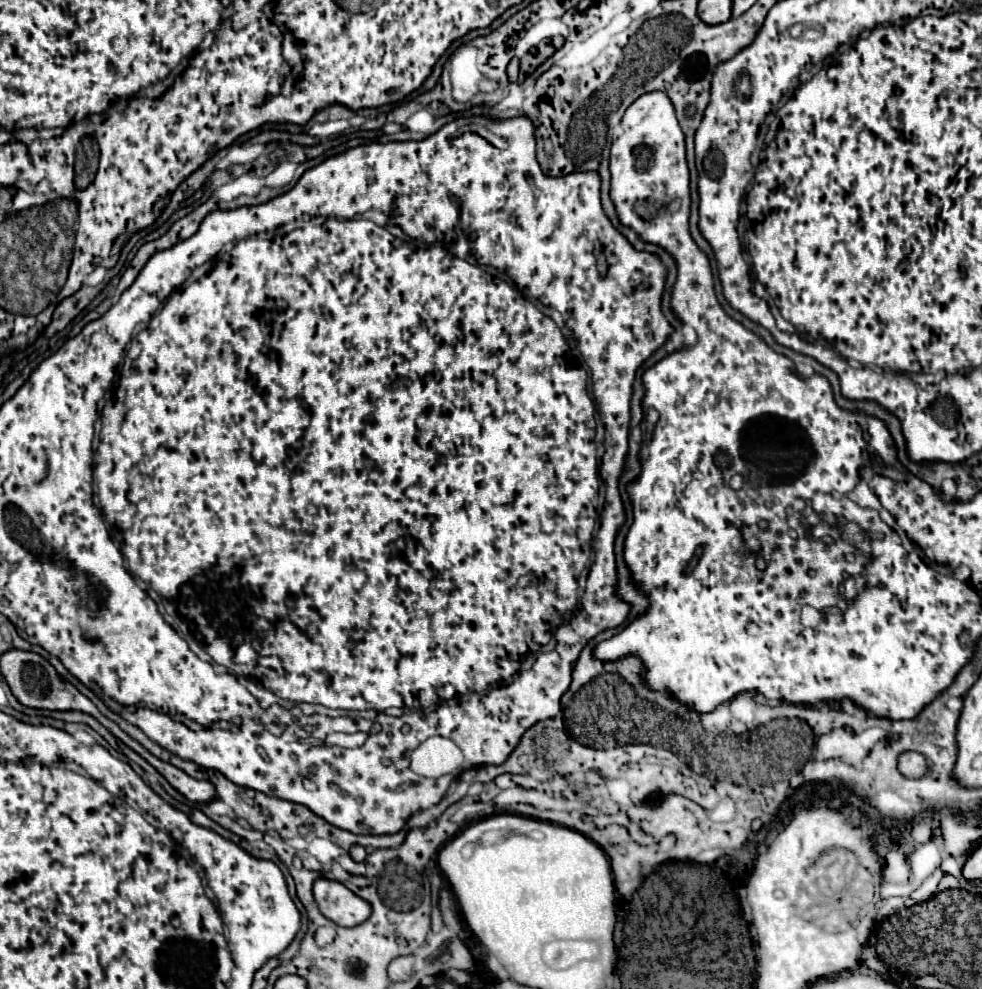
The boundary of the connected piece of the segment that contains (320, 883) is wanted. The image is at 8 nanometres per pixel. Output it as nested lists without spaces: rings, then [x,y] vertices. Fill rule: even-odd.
[[[317,878],[317,882],[313,882],[313,894],[319,912],[339,926],[357,926],[371,914],[371,906],[341,882]]]

